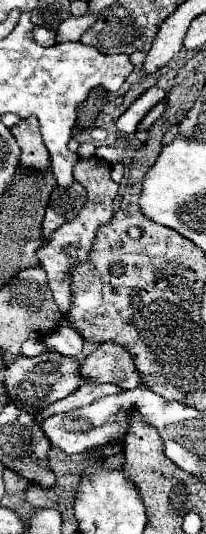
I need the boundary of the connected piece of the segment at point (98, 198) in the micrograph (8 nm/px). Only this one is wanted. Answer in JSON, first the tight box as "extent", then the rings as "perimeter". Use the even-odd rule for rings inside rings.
{"extent":[38,156,118,314],"perimeter":[[[98,156],[78,158],[78,162],[74,166],[74,180],[86,188],[86,196],[88,196],[86,204],[82,206],[82,210],[78,212],[78,216],[74,220],[70,220],[64,226],[60,226],[38,248],[40,266],[46,270],[46,274],[48,274],[48,286],[52,290],[52,294],[54,294],[56,304],[60,306],[60,310],[64,314],[70,308],[70,270],[76,264],[82,264],[86,260],[86,256],[90,254],[90,246],[94,242],[94,234],[96,234],[98,226],[102,226],[102,222],[108,222],[112,218],[112,214],[114,214],[112,202],[114,202],[116,192],[118,192],[118,184],[110,180],[110,164],[104,162]]]}

